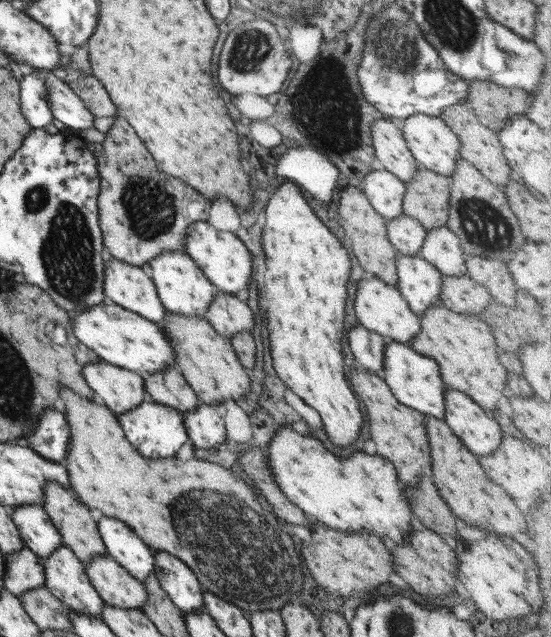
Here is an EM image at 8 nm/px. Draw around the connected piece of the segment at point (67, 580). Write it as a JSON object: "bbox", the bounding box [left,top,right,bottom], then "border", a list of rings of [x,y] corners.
{"bbox":[43,545,105,620],"border":[[[61,545],[51,555],[43,557],[43,576],[45,576],[43,586],[59,601],[62,601],[68,611],[97,620],[102,619],[105,603],[103,603],[95,588],[91,586],[91,582],[84,572],[84,564],[75,557],[75,554],[67,546]]]}

